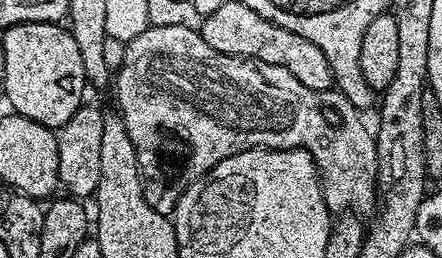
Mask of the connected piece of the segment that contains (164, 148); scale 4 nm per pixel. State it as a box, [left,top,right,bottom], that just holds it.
[115,25,378,215]

